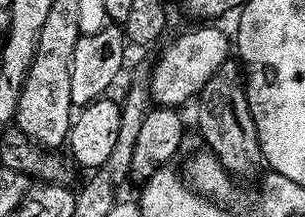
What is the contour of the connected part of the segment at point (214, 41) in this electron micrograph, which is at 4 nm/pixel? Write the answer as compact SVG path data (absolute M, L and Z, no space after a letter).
M198 25L195 31L186 31L175 43L170 43L162 51L154 72L149 72L150 93L155 104L181 108L181 103L186 103L195 98L200 89L220 69L222 63L227 62L229 53L232 51L232 43L226 40L226 35L218 25Z

